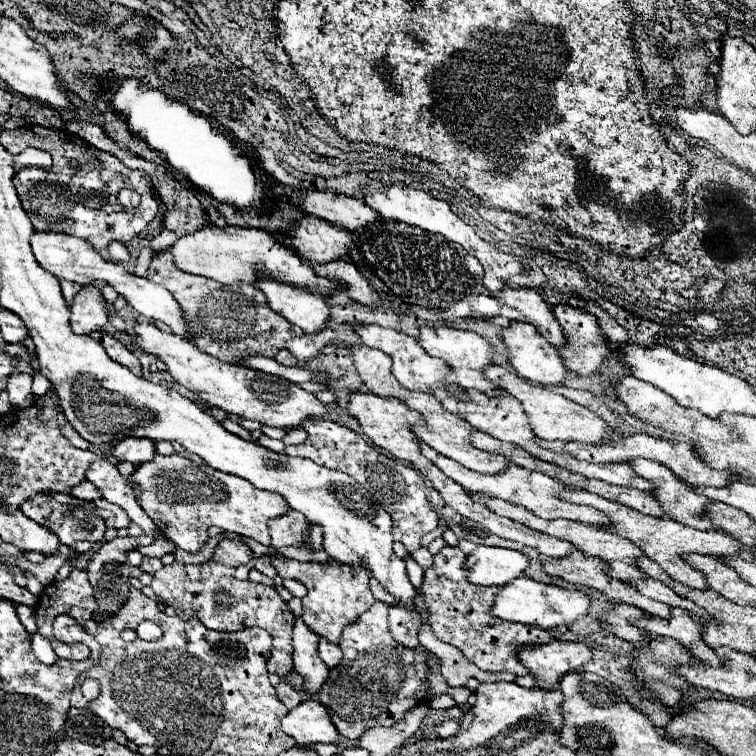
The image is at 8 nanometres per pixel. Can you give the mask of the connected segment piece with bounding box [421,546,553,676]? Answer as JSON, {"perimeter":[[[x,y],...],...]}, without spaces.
{"perimeter":[[[443,546],[433,556],[433,566],[425,570],[421,594],[429,608],[429,626],[433,628],[435,636],[443,642],[453,644],[461,650],[461,654],[471,660],[477,668],[485,672],[503,672],[509,670],[515,676],[525,676],[529,670],[521,664],[517,656],[519,646],[543,646],[553,640],[549,630],[529,626],[529,624],[515,624],[501,620],[491,614],[491,606],[495,602],[499,586],[477,586],[467,580],[467,554],[459,546]]]}

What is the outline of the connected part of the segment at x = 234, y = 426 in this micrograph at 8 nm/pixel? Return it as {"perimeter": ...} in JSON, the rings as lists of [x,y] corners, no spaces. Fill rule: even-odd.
{"perimeter":[[[225,419],[221,422],[221,424],[227,431],[239,436],[240,438],[243,438],[244,440],[252,440],[250,432],[244,429],[237,422],[233,422],[230,419]]]}

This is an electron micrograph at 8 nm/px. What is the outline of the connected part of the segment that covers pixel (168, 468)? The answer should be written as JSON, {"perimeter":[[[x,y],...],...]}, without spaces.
{"perimeter":[[[155,454],[151,462],[145,462],[137,468],[133,480],[141,486],[141,496],[137,502],[147,516],[171,542],[193,554],[205,544],[209,526],[219,526],[227,532],[237,532],[261,542],[263,546],[269,546],[271,536],[267,522],[289,512],[283,496],[257,490],[247,480],[209,468],[207,464],[197,466],[181,454]]]}

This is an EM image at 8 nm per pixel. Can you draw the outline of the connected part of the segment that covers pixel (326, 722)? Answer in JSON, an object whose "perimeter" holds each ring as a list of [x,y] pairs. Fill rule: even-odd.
{"perimeter":[[[315,700],[295,706],[287,716],[281,718],[281,728],[301,746],[315,742],[337,742],[339,736],[325,706]]]}

